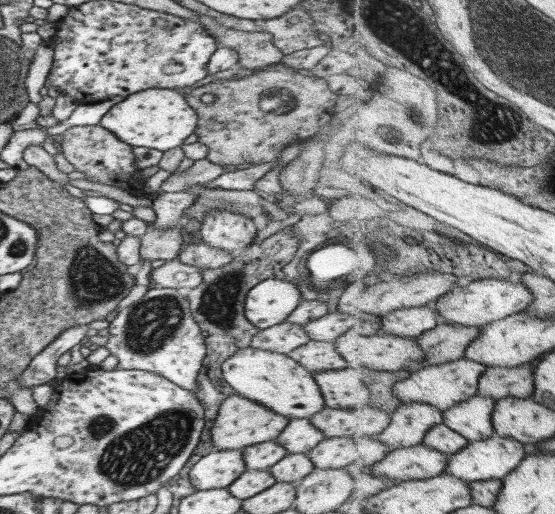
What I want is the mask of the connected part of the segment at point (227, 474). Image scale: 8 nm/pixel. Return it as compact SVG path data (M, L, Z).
M242 450L209 452L202 455L188 471L194 491L226 488L245 470Z

